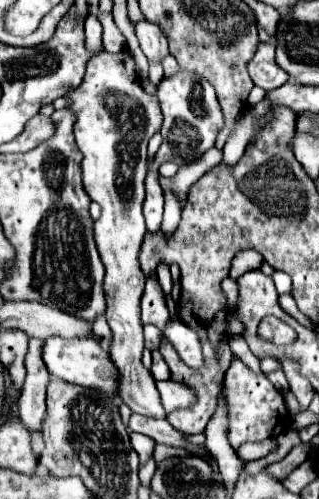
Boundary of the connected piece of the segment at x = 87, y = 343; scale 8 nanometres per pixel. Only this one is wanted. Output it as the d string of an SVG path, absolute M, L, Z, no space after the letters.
M91 335L87 339L47 339L43 347L43 361L49 373L57 379L63 379L65 383L87 387L87 389L97 389L101 393L117 397L119 371L115 369L109 353L103 351Z

